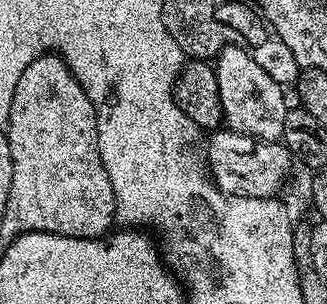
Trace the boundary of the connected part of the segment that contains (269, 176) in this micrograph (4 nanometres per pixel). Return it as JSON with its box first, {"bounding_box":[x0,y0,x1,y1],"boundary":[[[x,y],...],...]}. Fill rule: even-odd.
{"bounding_box":[204,127,292,197],"boundary":[[[225,127],[209,134],[204,161],[209,176],[222,193],[237,197],[269,197],[278,195],[290,173],[292,158],[285,145],[276,141],[258,141]]]}

